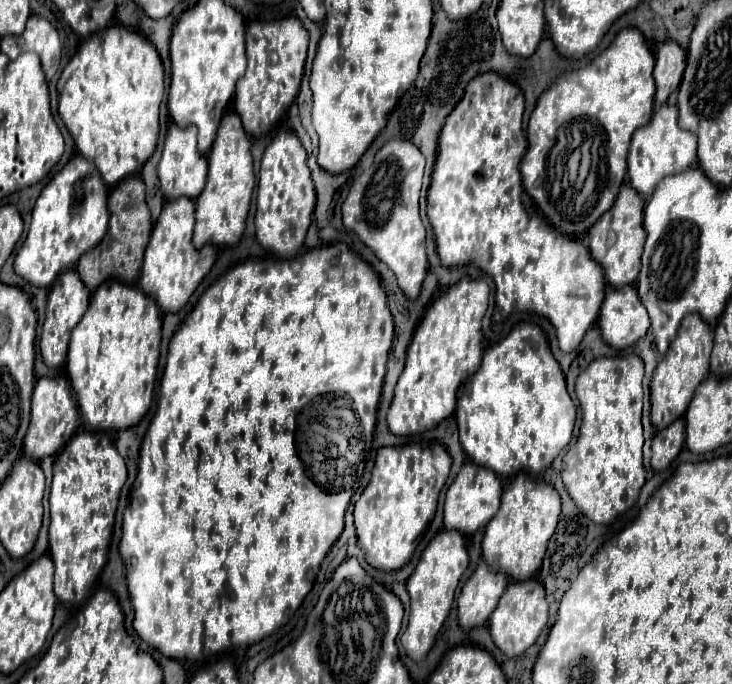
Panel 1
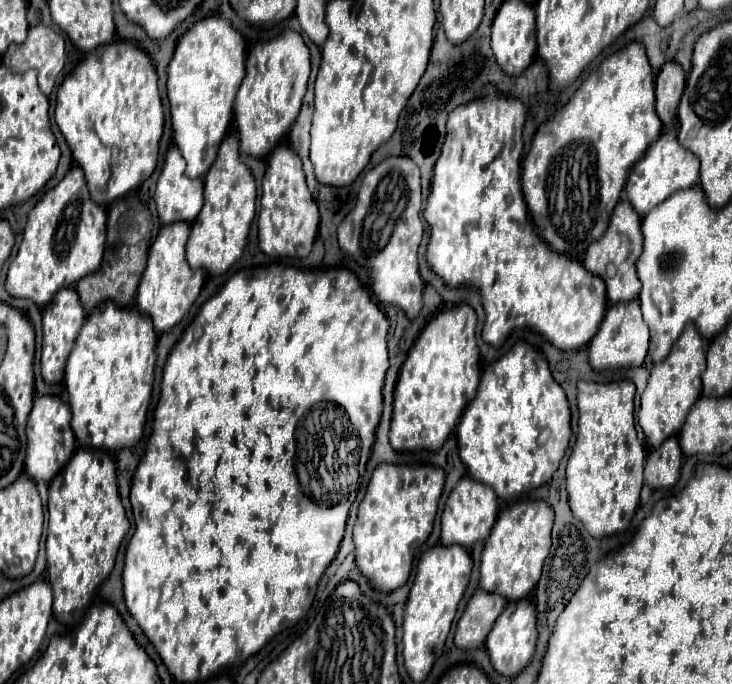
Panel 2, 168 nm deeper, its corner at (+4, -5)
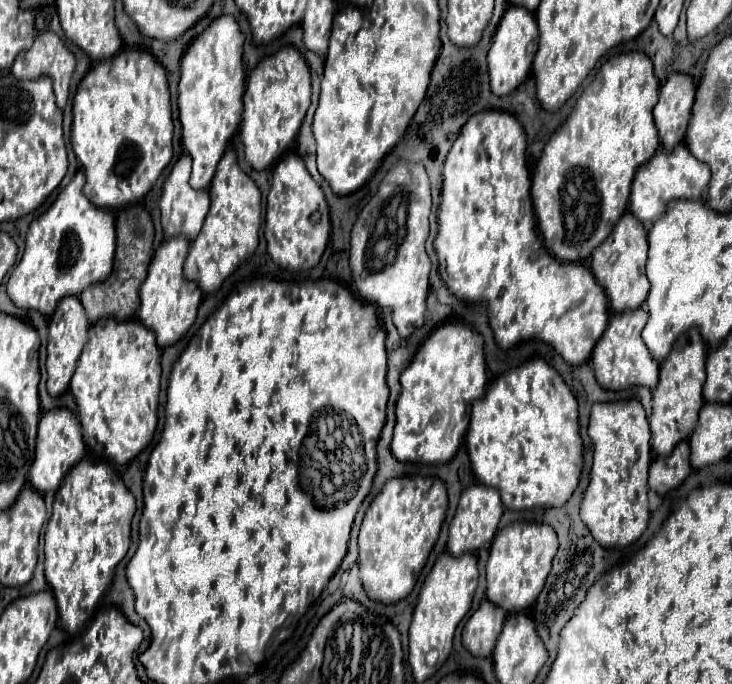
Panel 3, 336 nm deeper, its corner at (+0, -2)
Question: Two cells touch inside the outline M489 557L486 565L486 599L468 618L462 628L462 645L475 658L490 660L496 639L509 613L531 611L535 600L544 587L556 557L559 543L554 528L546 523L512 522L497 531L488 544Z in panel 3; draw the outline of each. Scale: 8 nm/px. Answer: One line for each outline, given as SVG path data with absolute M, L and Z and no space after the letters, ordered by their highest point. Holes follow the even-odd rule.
M512 522L497 531L488 544L486 599L506 609L506 613L531 611L544 587L556 557L559 543L554 528L546 523Z
M482 600L478 610L468 618L462 628L462 645L475 658L490 660L496 639L502 632L508 613L506 609Z

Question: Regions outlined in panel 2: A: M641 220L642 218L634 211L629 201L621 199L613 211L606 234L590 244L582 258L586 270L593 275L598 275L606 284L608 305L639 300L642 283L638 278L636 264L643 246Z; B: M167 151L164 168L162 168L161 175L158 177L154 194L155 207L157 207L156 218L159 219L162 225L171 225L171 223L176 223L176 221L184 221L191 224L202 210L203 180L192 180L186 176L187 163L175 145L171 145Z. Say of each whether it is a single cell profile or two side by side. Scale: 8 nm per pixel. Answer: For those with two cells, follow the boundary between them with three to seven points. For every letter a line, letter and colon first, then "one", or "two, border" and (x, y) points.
A: one
B: one

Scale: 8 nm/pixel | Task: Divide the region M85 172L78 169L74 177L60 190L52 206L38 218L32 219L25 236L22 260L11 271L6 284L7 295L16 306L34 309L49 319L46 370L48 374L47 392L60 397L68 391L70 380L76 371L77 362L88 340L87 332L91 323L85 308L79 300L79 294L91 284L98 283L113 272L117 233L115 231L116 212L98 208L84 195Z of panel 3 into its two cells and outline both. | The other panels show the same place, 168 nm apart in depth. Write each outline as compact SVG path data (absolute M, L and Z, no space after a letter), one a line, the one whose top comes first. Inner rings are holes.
M78 169L74 177L60 190L52 206L38 218L32 219L25 236L22 260L11 271L6 284L7 295L16 306L34 309L48 318L53 315L59 300L66 296L76 296L91 284L98 283L113 272L117 233L115 231L116 212L98 208L84 195L85 172Z
M66 296L59 300L53 315L49 318L46 370L48 374L47 392L53 397L60 397L68 391L70 380L76 371L77 362L88 340L87 332L91 323L79 297Z

